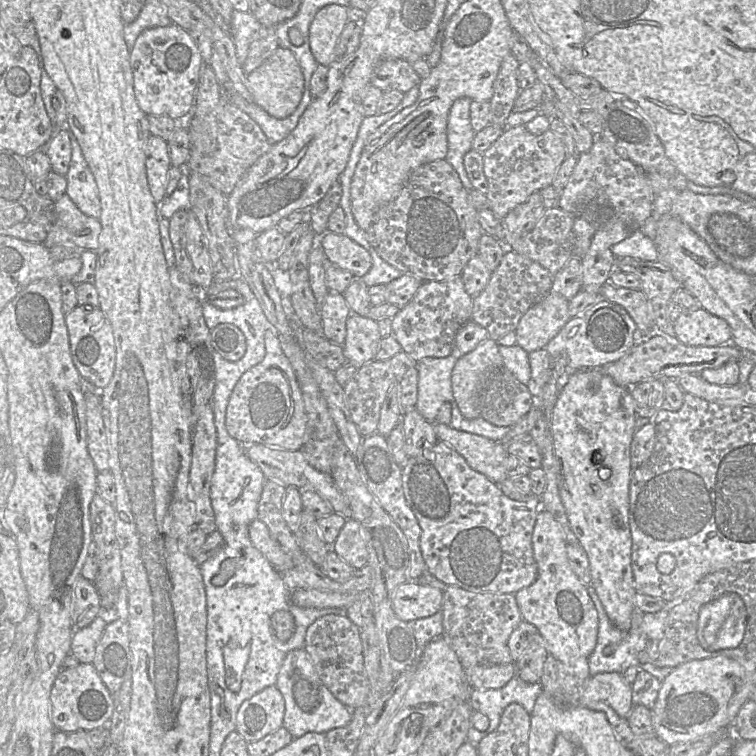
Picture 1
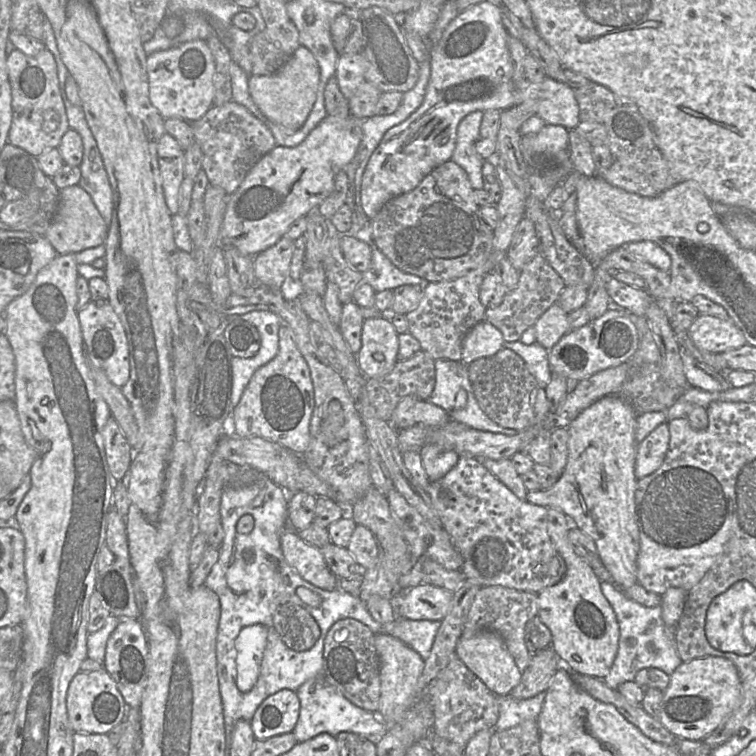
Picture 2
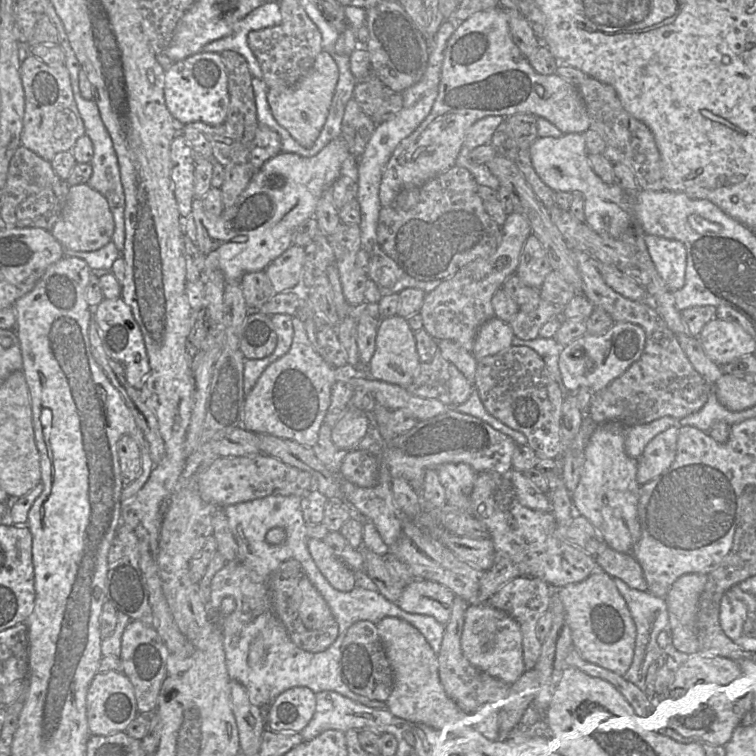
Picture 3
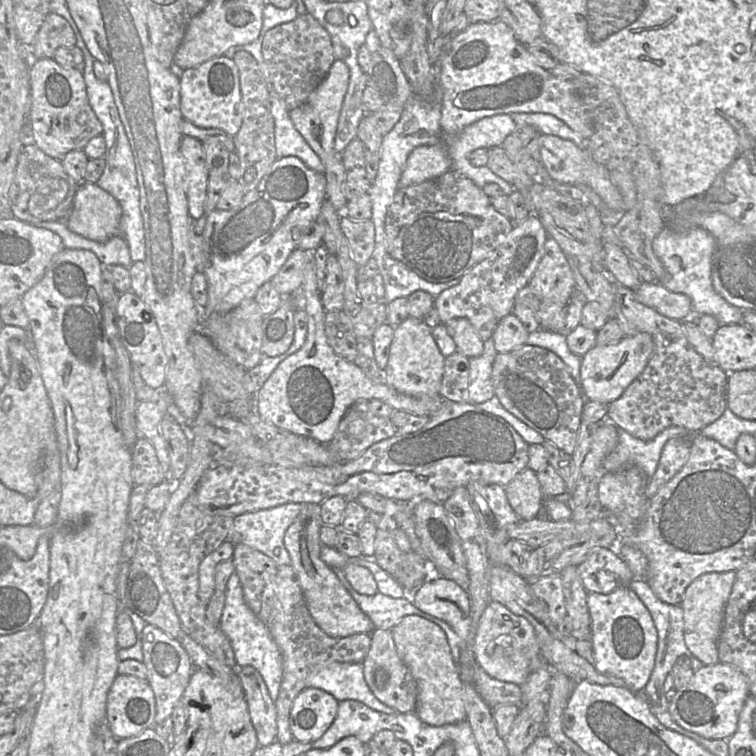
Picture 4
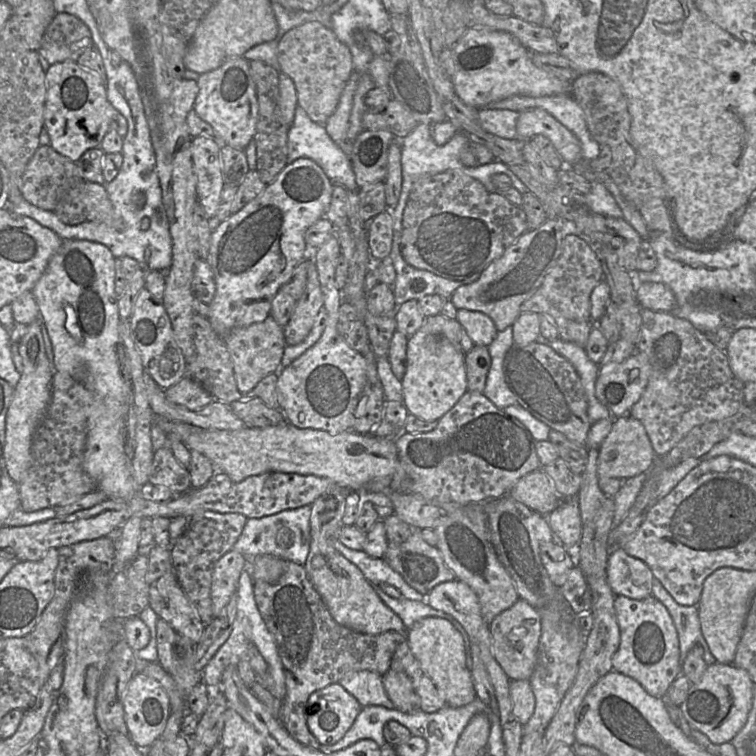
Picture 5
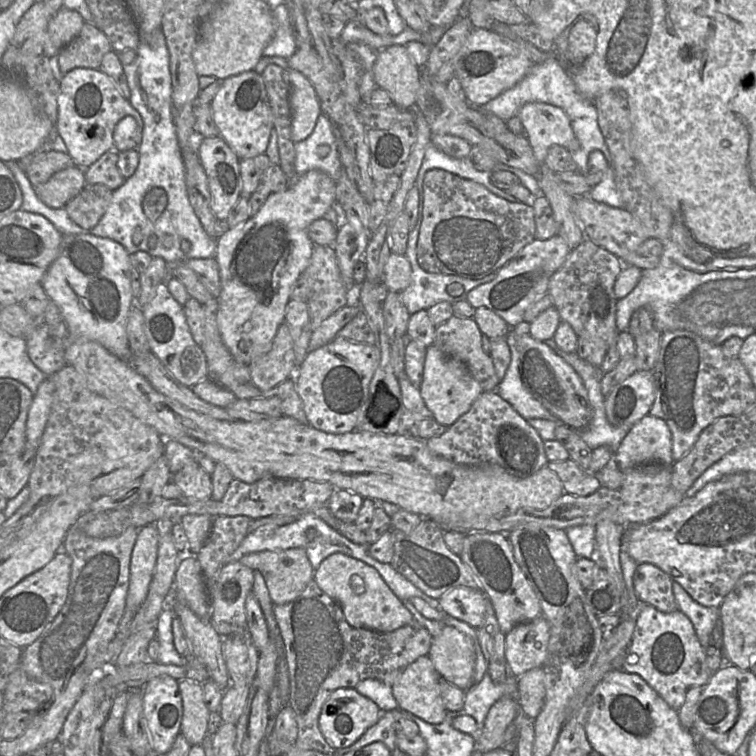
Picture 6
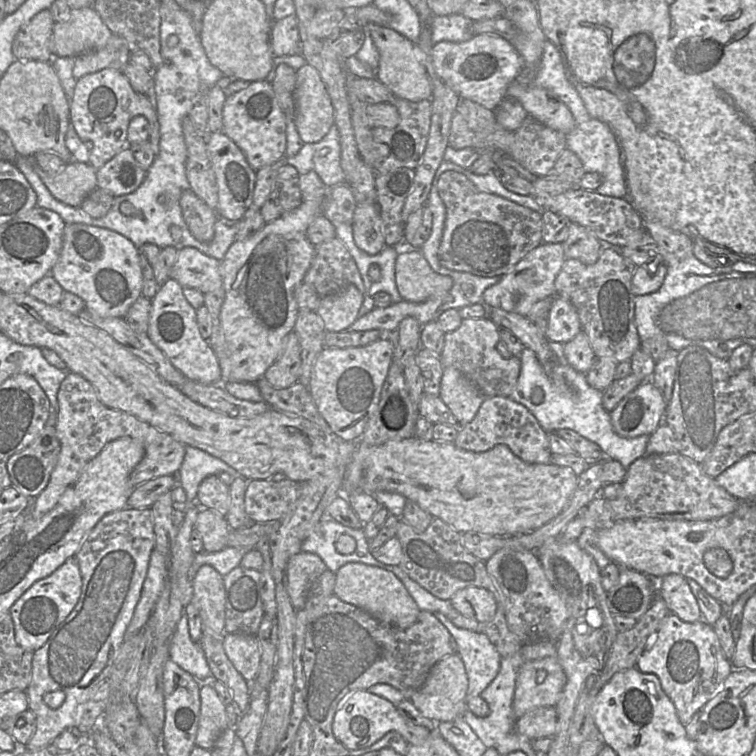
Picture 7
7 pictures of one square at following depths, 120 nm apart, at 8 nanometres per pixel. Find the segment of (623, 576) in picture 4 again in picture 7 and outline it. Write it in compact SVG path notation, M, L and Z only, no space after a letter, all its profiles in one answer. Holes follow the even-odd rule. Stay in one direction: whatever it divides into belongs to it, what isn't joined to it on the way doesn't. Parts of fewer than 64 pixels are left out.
M669 574L656 579L656 597L662 598L670 614L684 622L701 621L701 611L689 584L681 575Z

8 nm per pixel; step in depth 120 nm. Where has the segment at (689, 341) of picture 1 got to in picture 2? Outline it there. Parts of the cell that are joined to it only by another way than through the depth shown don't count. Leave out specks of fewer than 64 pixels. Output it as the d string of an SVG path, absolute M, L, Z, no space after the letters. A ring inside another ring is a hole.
M699 314L687 330L693 344L703 351L719 354L747 344L741 330L732 320Z

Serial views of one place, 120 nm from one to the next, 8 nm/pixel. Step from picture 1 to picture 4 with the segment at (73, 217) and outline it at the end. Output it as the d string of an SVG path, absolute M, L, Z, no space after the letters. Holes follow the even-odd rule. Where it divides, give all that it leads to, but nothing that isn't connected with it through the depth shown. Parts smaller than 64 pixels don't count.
M81 182L64 222L84 238L105 242L119 231L121 213L118 202L108 192L95 183Z

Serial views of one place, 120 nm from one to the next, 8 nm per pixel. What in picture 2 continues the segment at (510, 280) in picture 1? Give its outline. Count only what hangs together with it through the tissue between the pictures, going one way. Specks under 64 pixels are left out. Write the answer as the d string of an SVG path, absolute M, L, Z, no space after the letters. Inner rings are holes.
M537 254L528 264L519 271L517 286L509 291L502 303L494 308L487 308L484 321L499 329L505 342L520 340L522 334L533 327L540 316L553 304L557 303L561 291L565 287L563 279Z

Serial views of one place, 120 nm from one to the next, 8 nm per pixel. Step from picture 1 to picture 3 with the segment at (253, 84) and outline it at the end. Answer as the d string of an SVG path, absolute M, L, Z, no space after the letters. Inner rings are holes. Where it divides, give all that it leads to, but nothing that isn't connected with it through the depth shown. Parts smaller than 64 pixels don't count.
M320 52L310 71L293 87L283 91L268 89L267 100L276 121L302 146L311 147L326 122L339 79L335 59Z

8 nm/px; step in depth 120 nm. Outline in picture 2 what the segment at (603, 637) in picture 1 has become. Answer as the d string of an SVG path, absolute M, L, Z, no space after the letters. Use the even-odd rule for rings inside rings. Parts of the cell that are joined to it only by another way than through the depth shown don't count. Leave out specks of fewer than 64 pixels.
M601 581L600 588L614 611L620 636L615 660L609 673L602 679L605 684L616 689L624 682L634 682L635 675L642 669L655 668L671 675L683 662L676 651L674 632L663 621L661 604L656 607L642 606L612 582Z

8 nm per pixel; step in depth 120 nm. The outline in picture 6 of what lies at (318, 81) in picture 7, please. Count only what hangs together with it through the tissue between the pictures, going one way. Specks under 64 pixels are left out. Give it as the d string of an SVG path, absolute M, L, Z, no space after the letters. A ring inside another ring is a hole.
M289 71L292 140L300 142L313 132L322 114L320 101L311 82L299 71Z

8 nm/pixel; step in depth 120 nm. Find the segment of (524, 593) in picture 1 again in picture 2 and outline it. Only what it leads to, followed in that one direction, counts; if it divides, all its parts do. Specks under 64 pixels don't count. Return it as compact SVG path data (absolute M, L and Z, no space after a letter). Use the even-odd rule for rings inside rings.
M548 509L547 532L559 555L566 565L566 573L557 584L547 587L537 593L537 618L551 633L550 648L555 652L559 661L573 673L603 679L610 671L619 647L619 626L609 602L603 595L601 581L595 575L586 561L578 557L568 540L568 531L572 525L570 519L559 509Z

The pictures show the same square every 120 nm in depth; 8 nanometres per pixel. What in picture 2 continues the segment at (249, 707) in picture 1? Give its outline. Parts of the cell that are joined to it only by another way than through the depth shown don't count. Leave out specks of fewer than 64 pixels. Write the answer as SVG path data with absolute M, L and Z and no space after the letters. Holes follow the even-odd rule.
M283 689L267 697L250 719L256 740L293 732L300 714L296 691Z

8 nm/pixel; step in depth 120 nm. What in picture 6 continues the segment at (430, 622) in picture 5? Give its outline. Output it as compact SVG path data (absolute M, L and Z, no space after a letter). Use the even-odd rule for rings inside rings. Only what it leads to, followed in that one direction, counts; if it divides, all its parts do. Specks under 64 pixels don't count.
M444 626L440 633L433 636L431 648L427 655L439 675L449 684L464 691L473 686L474 668L476 664L476 652L471 638L453 626Z

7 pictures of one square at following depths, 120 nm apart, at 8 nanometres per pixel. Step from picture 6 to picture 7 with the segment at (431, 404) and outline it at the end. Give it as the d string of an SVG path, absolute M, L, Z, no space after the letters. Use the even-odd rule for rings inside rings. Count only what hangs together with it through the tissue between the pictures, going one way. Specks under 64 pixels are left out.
M446 367L443 370L438 396L458 421L458 426L470 422L486 396L460 371Z

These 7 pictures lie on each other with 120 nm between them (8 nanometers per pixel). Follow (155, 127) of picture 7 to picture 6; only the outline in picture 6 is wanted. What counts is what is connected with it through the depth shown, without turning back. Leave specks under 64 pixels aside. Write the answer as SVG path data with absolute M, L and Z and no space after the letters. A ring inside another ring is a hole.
M75 68L63 76L59 87L54 132L64 141L67 154L75 165L86 169L104 153L114 150L114 129L126 116L137 121L137 146L139 145L143 130L142 118L109 76L98 69Z

